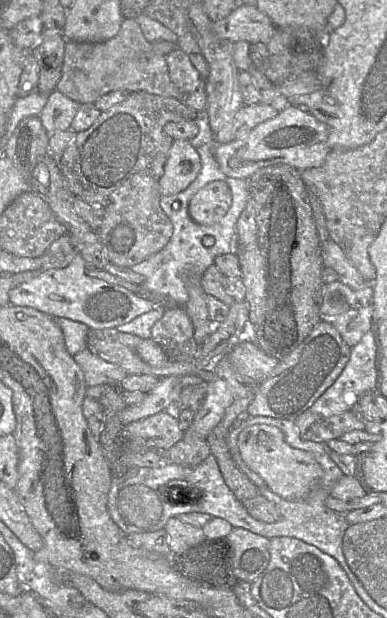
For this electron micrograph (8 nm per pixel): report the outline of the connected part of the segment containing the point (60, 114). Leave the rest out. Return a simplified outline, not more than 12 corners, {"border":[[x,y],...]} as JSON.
{"border":[[57,89],[39,117],[51,134],[70,129],[80,104]]}

